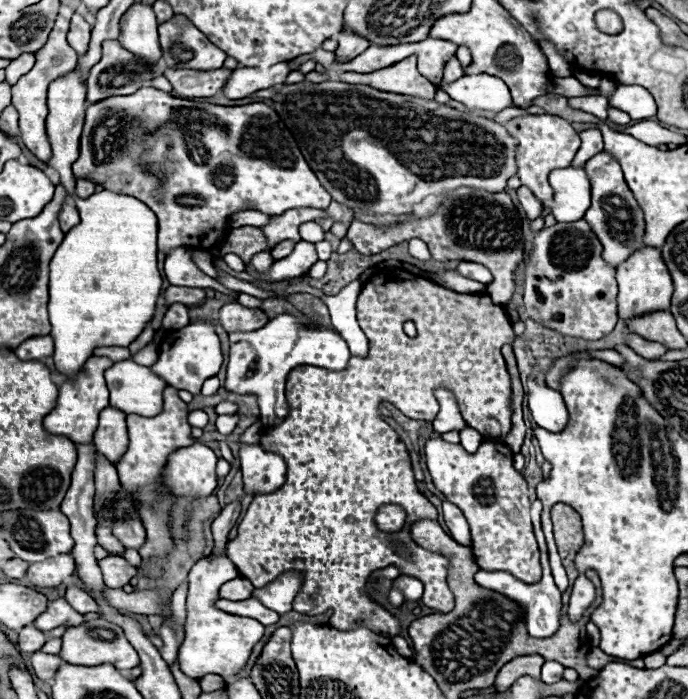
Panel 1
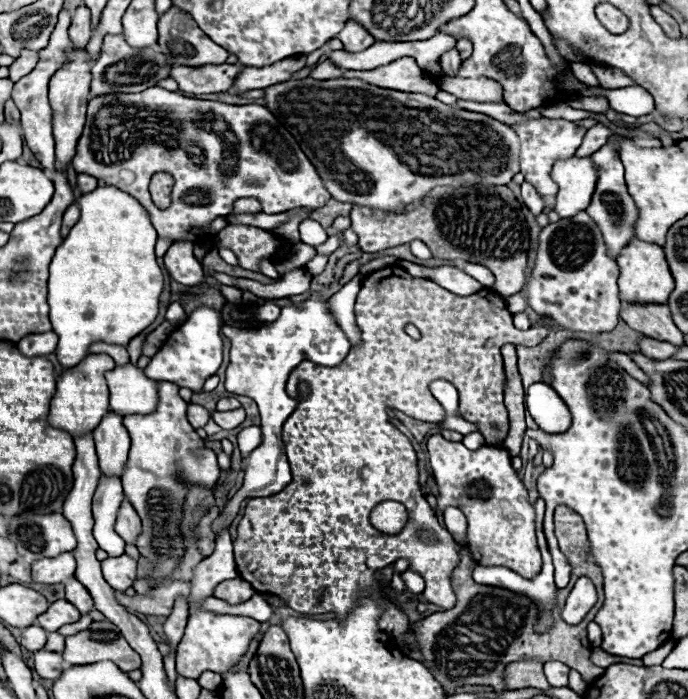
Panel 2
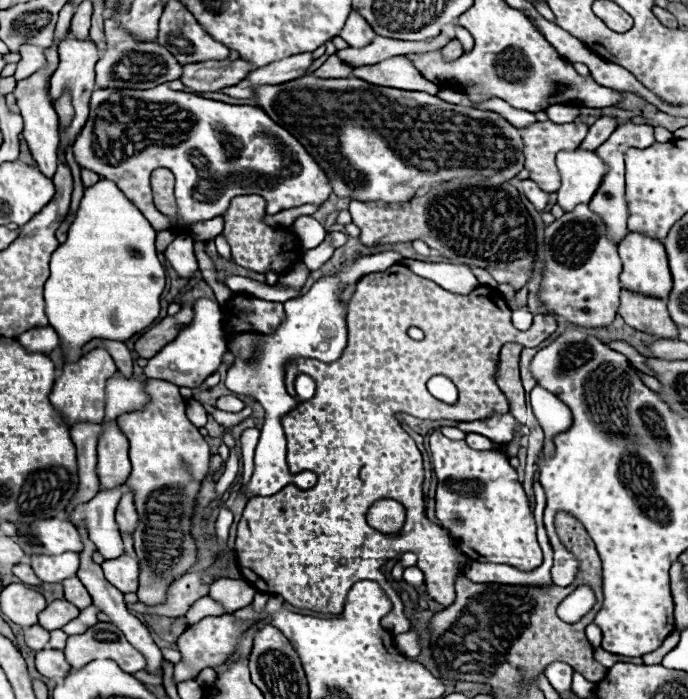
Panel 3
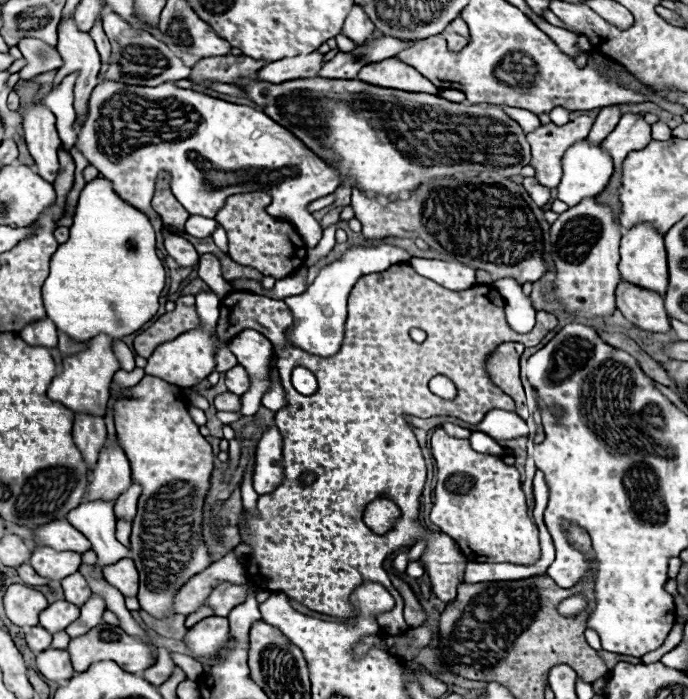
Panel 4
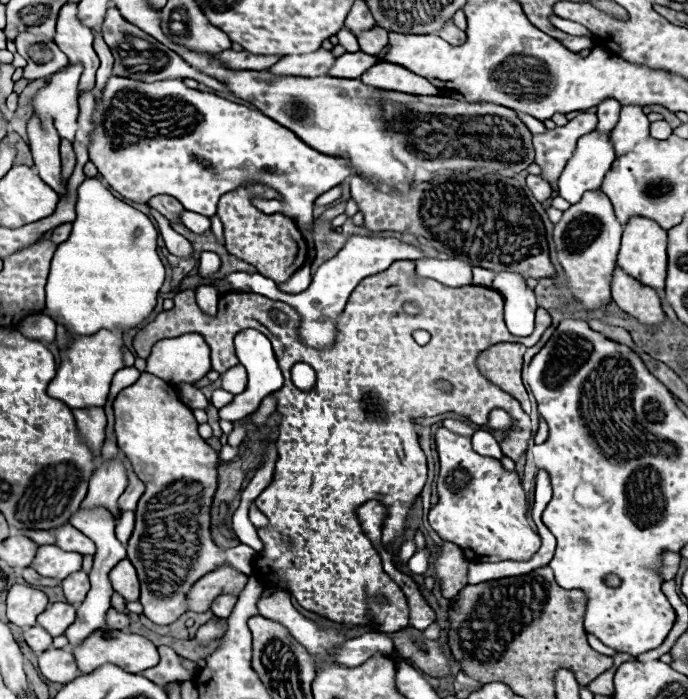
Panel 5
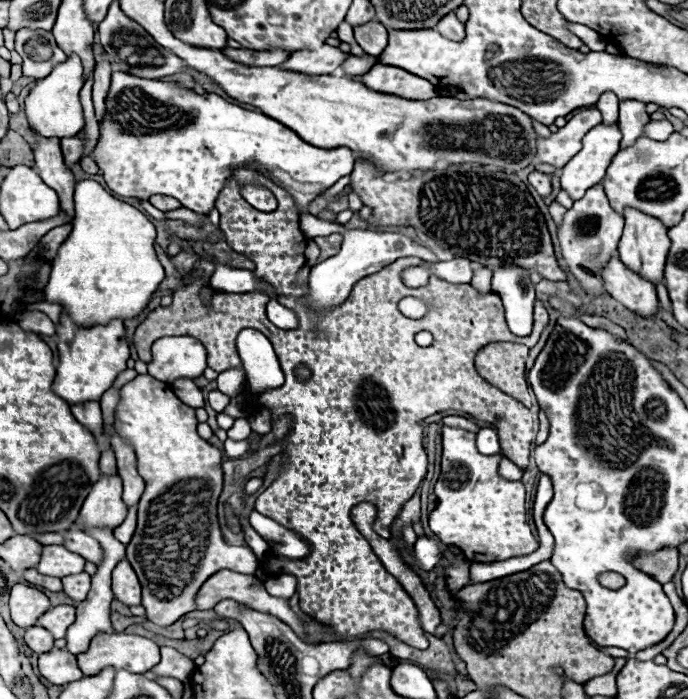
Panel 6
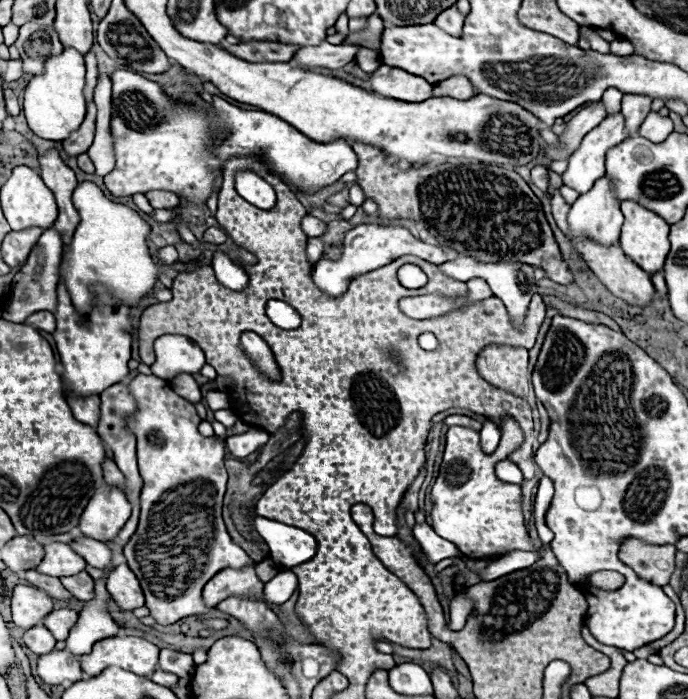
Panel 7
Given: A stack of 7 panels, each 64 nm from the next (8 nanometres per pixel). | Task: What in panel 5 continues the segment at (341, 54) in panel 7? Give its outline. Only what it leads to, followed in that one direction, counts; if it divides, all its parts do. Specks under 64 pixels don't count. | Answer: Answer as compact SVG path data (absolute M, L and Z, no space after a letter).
M320 48L316 52L310 54L296 54L296 56L284 56L284 60L276 62L270 72L272 74L280 74L280 76L306 76L306 78L314 78L314 76L324 76L330 72L330 68L334 66L336 56L332 54L332 50Z

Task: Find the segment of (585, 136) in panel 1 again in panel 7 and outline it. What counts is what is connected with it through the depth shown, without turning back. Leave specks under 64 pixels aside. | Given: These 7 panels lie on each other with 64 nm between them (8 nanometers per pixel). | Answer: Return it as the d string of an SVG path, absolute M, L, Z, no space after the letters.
M608 88L608 90L604 92L604 96L602 96L602 102L604 102L608 114L620 112L620 100L622 100L622 92L616 90L616 88Z

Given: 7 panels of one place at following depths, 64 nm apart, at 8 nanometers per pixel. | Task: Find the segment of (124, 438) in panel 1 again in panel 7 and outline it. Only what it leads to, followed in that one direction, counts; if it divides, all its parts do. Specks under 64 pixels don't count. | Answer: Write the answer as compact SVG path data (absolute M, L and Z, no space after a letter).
M106 486L104 492L96 492L84 514L80 516L80 530L84 536L108 542L116 540L120 528L130 516L130 502L118 488Z

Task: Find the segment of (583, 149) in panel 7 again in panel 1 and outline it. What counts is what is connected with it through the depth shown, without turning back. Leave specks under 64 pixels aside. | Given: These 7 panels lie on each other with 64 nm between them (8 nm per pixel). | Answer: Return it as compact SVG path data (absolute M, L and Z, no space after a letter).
M584 166L556 168L550 172L550 184L554 188L552 214L558 222L574 222L584 216L590 206L590 184Z

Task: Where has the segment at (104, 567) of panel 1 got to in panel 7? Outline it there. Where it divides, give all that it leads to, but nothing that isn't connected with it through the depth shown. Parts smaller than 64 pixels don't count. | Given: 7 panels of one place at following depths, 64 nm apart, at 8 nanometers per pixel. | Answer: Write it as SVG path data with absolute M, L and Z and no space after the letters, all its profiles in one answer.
M126 562L118 564L108 574L106 588L108 588L112 600L118 604L120 610L136 610L136 608L144 606L142 588L140 588L136 576L132 574L132 570L126 566Z

